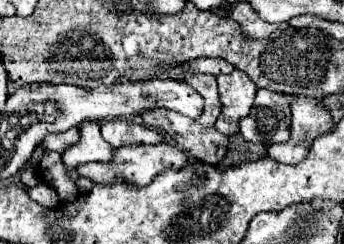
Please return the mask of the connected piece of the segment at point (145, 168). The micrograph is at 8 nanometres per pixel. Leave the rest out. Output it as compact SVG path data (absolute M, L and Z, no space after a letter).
M159 143L159 145L131 145L131 147L121 147L115 149L113 155L113 163L89 163L89 165L81 165L77 167L77 173L83 177L89 177L93 183L99 185L111 185L117 181L129 183L129 185L149 185L159 173L163 173L163 169L183 169L189 163L187 153L183 153L181 149L177 149L175 145L169 143Z

